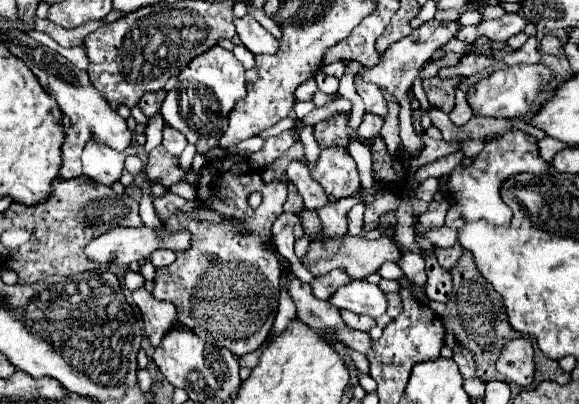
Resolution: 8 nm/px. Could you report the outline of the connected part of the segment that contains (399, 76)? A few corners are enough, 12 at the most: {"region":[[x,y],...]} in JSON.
{"region":[[429,20],[391,44],[377,66],[355,76],[401,104],[401,142],[421,152],[407,90],[461,22]]}

